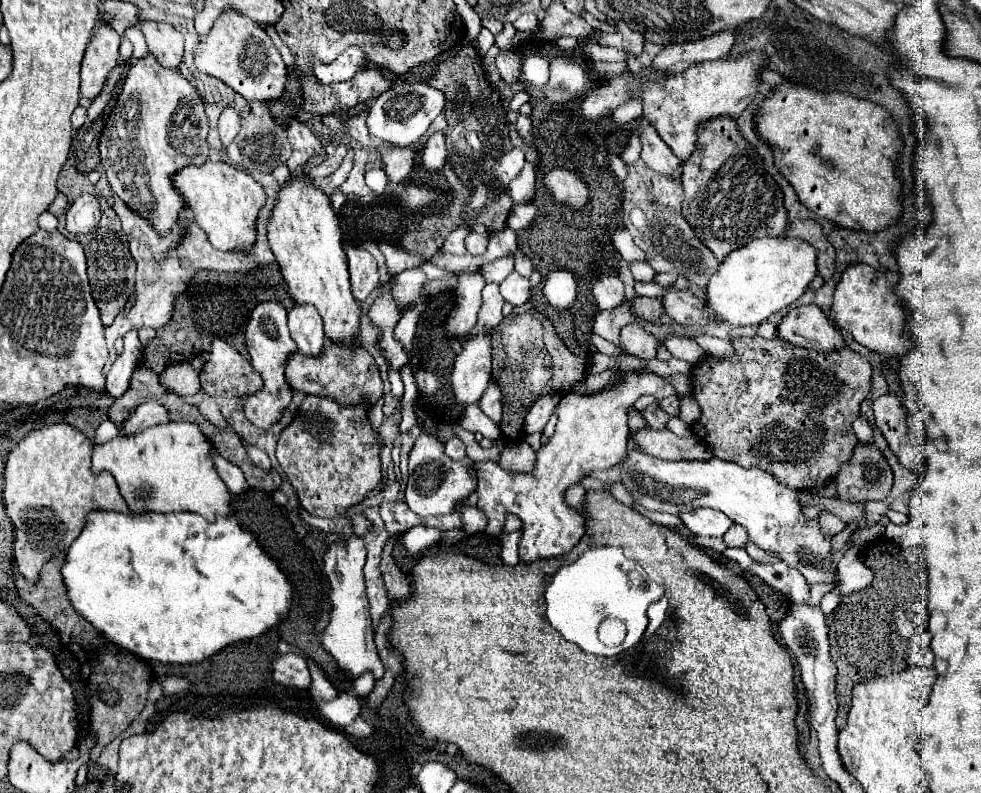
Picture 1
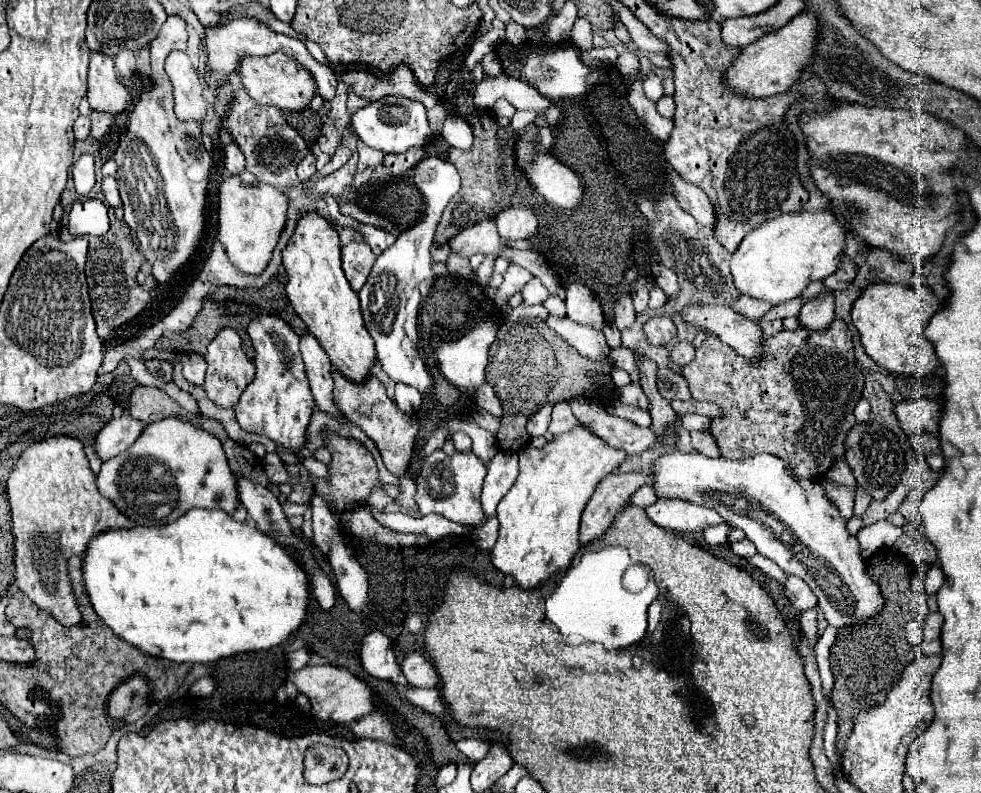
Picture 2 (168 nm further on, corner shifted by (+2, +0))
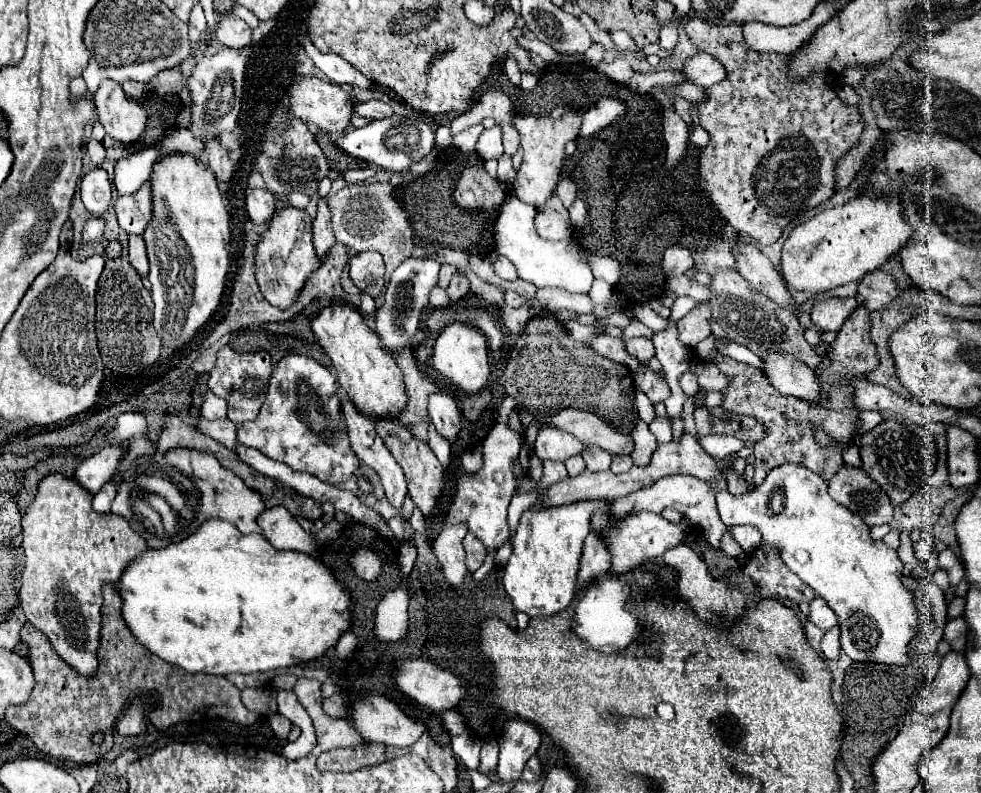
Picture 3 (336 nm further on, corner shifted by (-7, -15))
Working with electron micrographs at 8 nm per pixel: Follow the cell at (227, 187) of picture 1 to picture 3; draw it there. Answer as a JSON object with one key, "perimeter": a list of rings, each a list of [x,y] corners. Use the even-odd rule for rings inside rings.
{"perimeter":[[[288,207],[284,211],[276,211],[270,221],[270,229],[264,231],[262,241],[256,251],[256,281],[260,285],[262,295],[280,309],[292,307],[296,303],[298,293],[304,289],[310,275],[320,267],[312,245],[312,219],[306,211]]]}

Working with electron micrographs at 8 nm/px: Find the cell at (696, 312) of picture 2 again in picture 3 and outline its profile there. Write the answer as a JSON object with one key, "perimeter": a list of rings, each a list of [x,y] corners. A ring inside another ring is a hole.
{"perimeter":[[[772,351],[764,359],[766,379],[782,395],[800,397],[802,401],[818,405],[824,397],[816,373],[788,353]]]}

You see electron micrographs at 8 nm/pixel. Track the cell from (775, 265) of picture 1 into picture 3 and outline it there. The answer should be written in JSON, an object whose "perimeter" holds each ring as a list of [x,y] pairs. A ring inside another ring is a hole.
{"perimeter":[[[898,193],[886,197],[858,195],[798,225],[784,243],[780,271],[788,287],[800,291],[830,291],[850,281],[860,281],[866,273],[884,265],[900,251],[910,235],[912,227],[904,219]]]}

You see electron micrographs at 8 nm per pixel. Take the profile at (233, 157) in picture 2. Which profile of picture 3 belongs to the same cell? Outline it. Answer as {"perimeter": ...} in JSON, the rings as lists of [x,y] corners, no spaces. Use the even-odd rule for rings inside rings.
{"perimeter":[[[252,189],[246,195],[246,211],[254,223],[268,223],[276,211],[276,199],[266,189]]]}

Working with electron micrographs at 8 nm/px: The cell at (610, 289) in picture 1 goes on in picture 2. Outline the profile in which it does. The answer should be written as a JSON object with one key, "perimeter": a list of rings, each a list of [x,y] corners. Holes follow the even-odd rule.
{"perimeter":[[[623,294],[623,296],[619,296],[619,300],[615,300],[613,314],[615,314],[615,326],[619,330],[631,326],[631,322],[635,320],[635,308],[633,308],[629,294]]]}

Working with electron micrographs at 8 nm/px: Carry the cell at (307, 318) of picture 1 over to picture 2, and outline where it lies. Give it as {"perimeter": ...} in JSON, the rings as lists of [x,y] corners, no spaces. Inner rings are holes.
{"perimeter":[[[305,332],[301,336],[299,348],[303,354],[303,362],[305,362],[305,370],[307,370],[307,378],[309,378],[315,402],[319,404],[321,410],[341,416],[339,410],[335,408],[333,394],[331,394],[333,378],[331,378],[331,360],[329,360],[327,352],[319,344],[319,340],[315,336],[311,336],[309,332]]]}

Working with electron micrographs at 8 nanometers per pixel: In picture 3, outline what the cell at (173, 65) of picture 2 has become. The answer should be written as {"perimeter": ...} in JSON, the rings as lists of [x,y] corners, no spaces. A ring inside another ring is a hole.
{"perimeter":[[[218,139],[206,141],[206,159],[204,163],[210,167],[210,171],[214,173],[218,183],[230,183],[232,175],[234,175],[234,167],[228,159],[228,153],[224,151],[224,147],[220,145]]]}

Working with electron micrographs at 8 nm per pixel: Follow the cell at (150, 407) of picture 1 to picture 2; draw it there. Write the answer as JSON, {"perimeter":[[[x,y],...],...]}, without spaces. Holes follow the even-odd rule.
{"perimeter":[[[123,414],[121,418],[113,418],[111,422],[105,424],[105,428],[95,438],[97,454],[103,460],[117,456],[119,452],[127,450],[137,440],[137,436],[143,432],[143,428],[145,428],[145,424],[141,420],[131,418],[129,414]]]}

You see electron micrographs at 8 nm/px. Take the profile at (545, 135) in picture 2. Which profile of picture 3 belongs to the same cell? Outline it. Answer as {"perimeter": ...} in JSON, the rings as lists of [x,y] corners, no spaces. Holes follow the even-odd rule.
{"perimeter":[[[560,177],[556,193],[558,193],[558,197],[562,199],[562,203],[566,207],[570,207],[570,203],[574,203],[574,199],[576,199],[576,187],[574,187],[574,183],[570,179],[564,179],[564,177]]]}

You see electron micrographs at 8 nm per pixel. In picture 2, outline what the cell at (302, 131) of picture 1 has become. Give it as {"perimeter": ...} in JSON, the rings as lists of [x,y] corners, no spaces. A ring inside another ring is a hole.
{"perimeter":[[[309,150],[307,156],[303,156],[303,160],[297,164],[297,176],[301,180],[307,180],[315,172],[315,162],[317,162],[317,156]]]}

